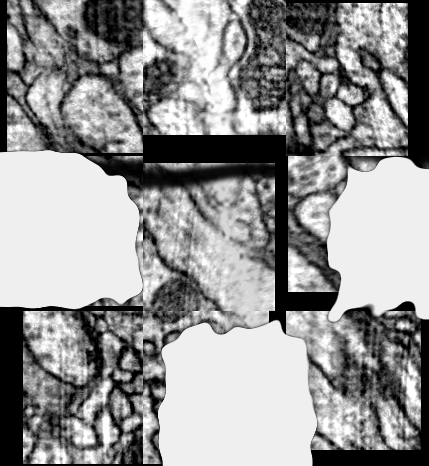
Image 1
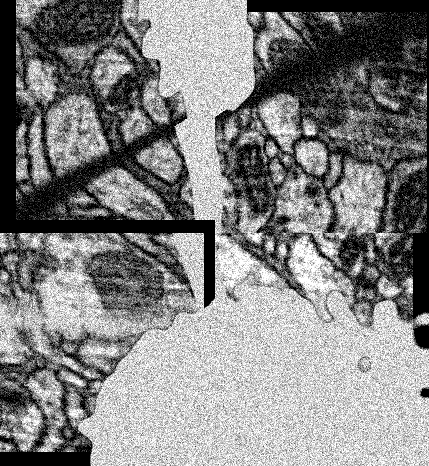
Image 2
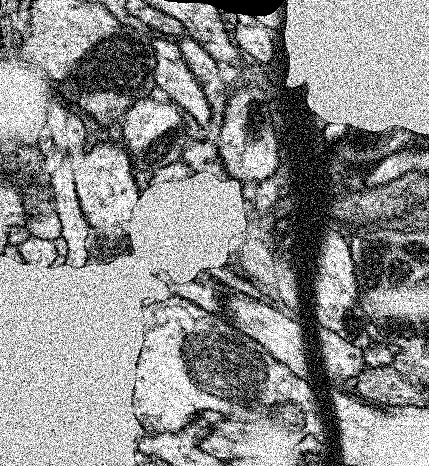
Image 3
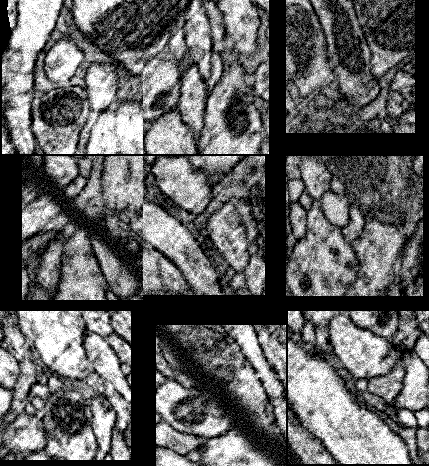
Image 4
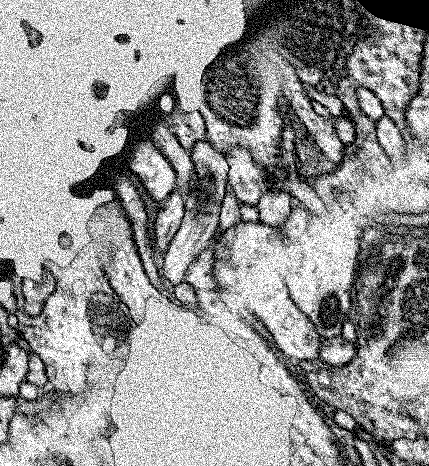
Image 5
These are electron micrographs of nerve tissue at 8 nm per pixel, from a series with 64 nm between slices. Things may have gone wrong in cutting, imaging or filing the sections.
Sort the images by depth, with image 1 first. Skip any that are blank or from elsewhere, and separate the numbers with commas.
1, 5, 3, 2, 4

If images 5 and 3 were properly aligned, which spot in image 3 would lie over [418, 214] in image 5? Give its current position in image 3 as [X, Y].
[403, 210]

